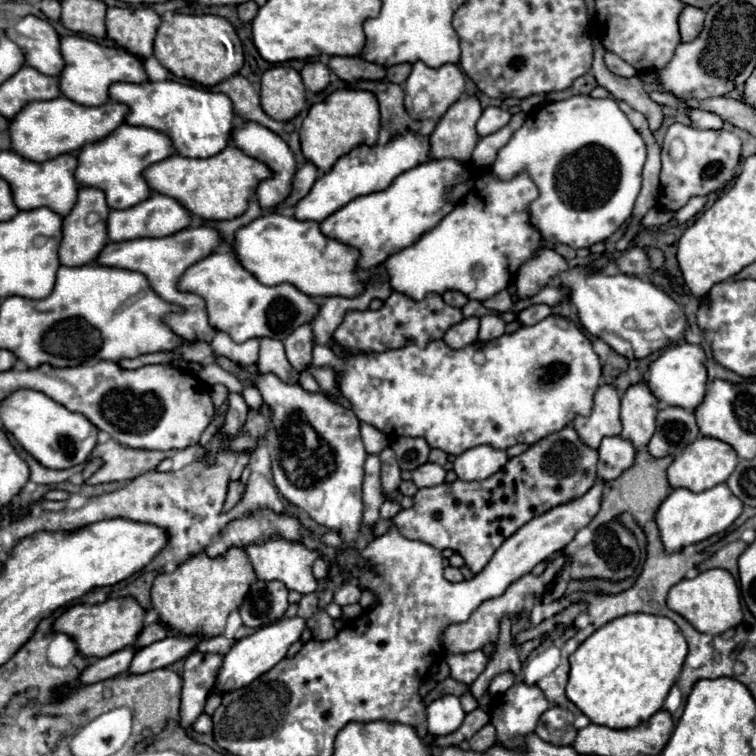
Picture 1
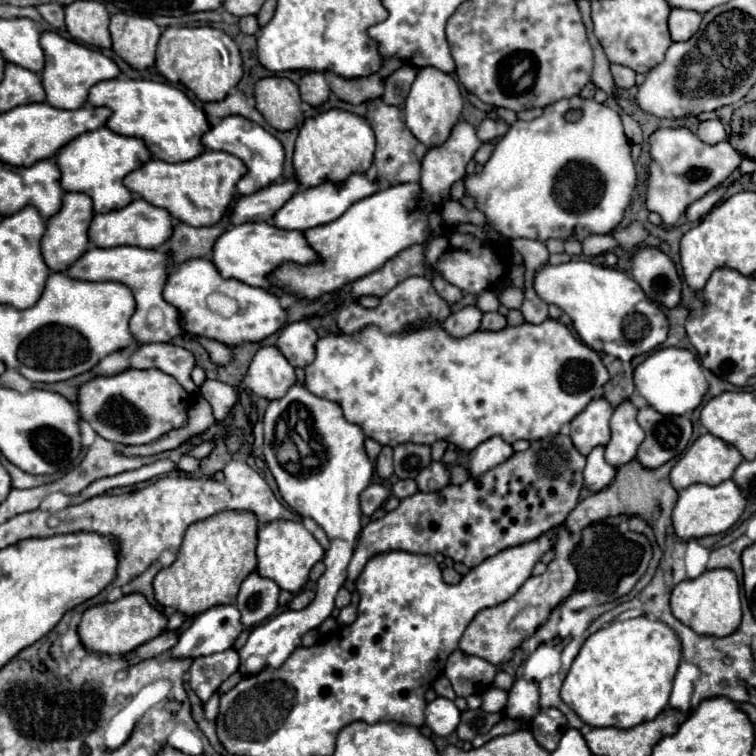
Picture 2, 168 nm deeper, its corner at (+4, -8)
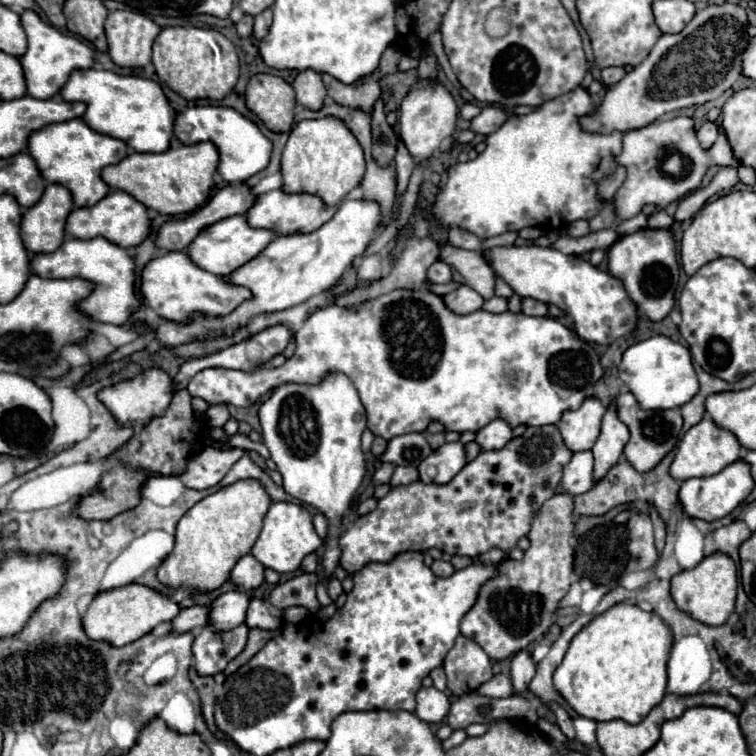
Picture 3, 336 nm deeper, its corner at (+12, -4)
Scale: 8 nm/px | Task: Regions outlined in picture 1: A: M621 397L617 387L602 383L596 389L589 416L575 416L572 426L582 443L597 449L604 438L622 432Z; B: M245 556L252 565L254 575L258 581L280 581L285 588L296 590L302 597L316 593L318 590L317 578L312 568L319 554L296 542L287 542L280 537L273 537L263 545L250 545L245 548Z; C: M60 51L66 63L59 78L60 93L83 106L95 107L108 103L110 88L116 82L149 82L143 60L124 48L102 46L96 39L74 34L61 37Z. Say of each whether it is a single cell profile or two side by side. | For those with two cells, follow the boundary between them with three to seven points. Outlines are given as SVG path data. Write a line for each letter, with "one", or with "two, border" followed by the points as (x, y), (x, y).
A: one
B: one
C: one

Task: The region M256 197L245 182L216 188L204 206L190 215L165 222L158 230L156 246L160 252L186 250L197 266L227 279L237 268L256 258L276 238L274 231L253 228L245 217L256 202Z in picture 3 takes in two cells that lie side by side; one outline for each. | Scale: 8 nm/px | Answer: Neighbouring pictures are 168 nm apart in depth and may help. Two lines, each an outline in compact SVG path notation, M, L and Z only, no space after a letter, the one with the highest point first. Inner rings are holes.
M245 182L230 184L224 188L216 188L208 202L199 209L196 209L190 215L182 218L177 218L170 222L165 222L158 230L158 237L156 238L156 246L160 252L167 251L185 251L189 244L192 243L196 236L208 226L212 226L219 220L224 220L230 216L245 215L249 208L252 208L256 202L257 195L252 193L251 187Z
M245 215L230 216L202 230L186 251L197 266L227 279L237 268L256 258L276 238L276 235L272 230L253 228Z

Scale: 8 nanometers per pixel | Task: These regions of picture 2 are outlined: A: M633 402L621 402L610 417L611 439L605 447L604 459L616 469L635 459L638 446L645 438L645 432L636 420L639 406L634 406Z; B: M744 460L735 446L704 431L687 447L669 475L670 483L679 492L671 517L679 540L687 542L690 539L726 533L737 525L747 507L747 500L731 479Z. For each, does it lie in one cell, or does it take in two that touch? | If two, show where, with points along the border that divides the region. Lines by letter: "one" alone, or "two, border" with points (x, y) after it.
A: one
B: two, border (730, 479), (724, 479), (715, 485), (700, 482), (691, 483), (679, 493)

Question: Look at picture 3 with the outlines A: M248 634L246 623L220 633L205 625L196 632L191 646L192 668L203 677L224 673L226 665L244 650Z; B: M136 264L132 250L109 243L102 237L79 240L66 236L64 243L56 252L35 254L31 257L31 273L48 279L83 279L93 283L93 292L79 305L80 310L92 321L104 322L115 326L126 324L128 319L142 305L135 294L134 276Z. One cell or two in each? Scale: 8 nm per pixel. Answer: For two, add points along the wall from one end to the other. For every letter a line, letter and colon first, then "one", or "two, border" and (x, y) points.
A: one
B: one

